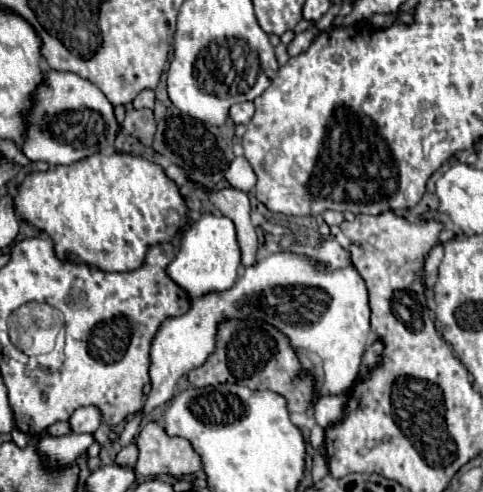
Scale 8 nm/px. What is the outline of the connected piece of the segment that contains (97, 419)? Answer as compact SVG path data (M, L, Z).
M86 406L86 408L78 408L72 416L70 416L70 428L74 434L92 434L96 432L96 428L102 424L102 416L94 406Z

